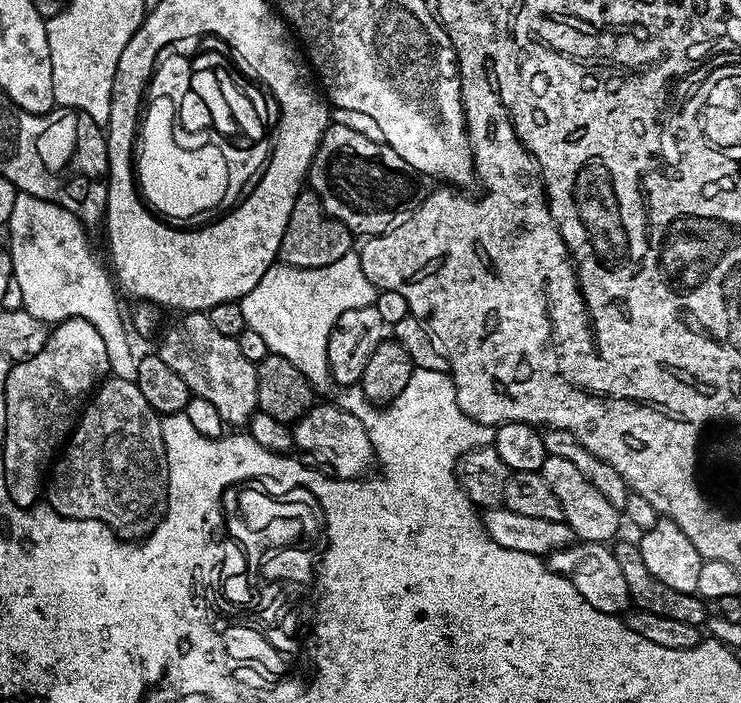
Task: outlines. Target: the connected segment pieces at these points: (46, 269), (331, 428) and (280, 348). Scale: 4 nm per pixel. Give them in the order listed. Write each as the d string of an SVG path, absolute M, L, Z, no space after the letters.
M22 192L14 198L6 231L9 232L6 247L14 262L12 281L22 292L22 308L41 318L82 316L108 341L109 373L123 380L133 379L140 361L139 355L132 356L134 336L126 330L125 317L123 320L116 316L117 285L110 282L109 269L96 261L80 219L54 202Z
M335 403L319 404L309 408L295 421L292 428L295 447L321 456L339 479L354 480L363 477L369 471L367 468L374 464L374 445L368 437L369 428L362 426L361 420L354 418L354 414L350 414L347 407L337 406Z
M355 251L348 252L338 262L330 262L330 266L317 268L292 268L290 265L277 262L262 274L262 282L250 290L239 300L242 314L248 327L258 330L266 338L266 346L274 350L275 355L290 358L298 366L298 370L308 373L308 379L313 382L328 380L328 339L332 328L338 322L347 308L361 308L376 303L378 289L373 286L371 278L364 273L364 261L358 258Z

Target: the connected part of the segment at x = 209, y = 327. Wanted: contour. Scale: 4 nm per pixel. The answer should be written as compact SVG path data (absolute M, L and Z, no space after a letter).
M190 312L179 317L177 324L172 324L168 328L168 333L160 340L158 355L174 374L182 377L182 382L186 382L189 393L192 396L201 396L209 401L218 410L225 425L240 424L247 425L257 412L258 402L258 378L256 377L256 365L250 362L250 358L242 355L242 350L238 350L236 337L221 334L218 329L211 324L207 312Z

